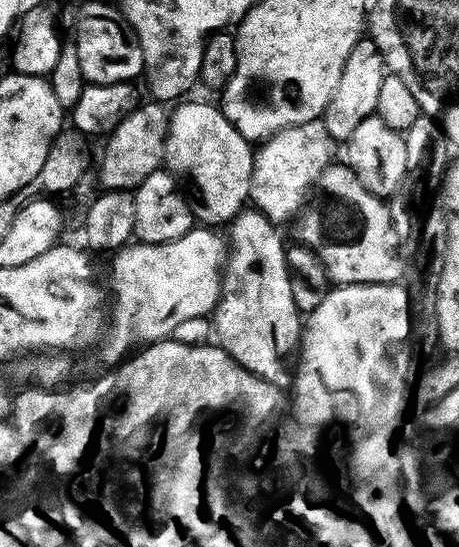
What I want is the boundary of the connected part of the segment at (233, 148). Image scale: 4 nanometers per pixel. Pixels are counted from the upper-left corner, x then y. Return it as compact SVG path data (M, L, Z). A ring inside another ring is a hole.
M185 100L183 103L185 105L180 105L177 107L176 110L171 110L169 119L168 119L168 138L164 140L164 160L166 162L167 168L171 170L173 174L185 186L186 184L189 185L190 188L193 189L194 192L196 192L196 197L198 200L200 200L200 215L198 211L198 217L200 220L200 217L202 220L201 222L207 223L209 226L212 227L220 227L220 224L231 222L232 218L236 216L237 213L241 212L249 204L250 201L250 194L252 192L252 163L254 160L254 149L253 146L249 143L246 138L239 133L239 131L236 130L236 128L233 127L231 123L228 122L226 119L226 115L224 114L223 108L217 107L216 109L212 105L207 105L204 101L188 101Z

